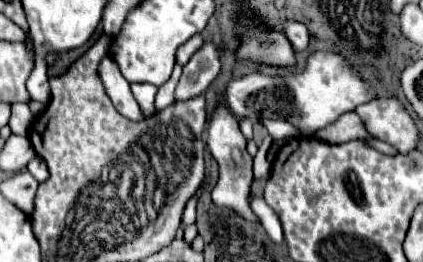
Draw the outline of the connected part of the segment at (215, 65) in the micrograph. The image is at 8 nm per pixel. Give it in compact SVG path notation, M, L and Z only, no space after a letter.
M205 43L193 59L183 67L183 75L175 89L175 99L185 101L207 91L211 81L219 75L221 61L215 43Z

